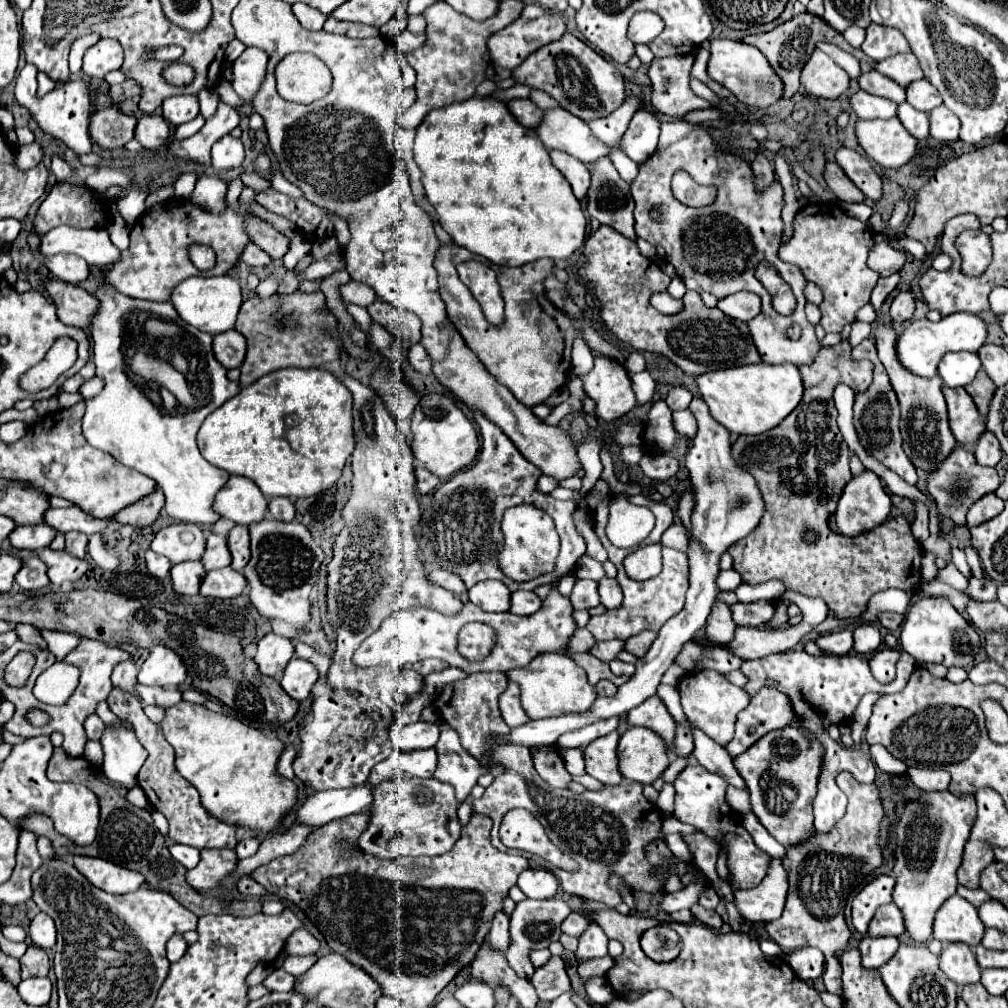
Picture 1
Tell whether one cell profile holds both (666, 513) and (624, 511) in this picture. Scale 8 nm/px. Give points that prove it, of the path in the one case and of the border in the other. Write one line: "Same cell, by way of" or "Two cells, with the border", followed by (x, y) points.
Two cells, with the border (637, 547), (639, 546), (639, 544), (642, 544), (649, 537), (649, 534), (651, 534), (656, 524), (655, 515), (648, 508), (639, 506)

